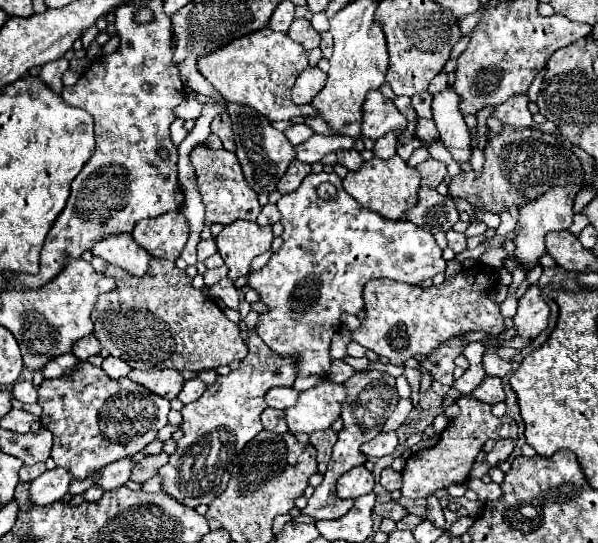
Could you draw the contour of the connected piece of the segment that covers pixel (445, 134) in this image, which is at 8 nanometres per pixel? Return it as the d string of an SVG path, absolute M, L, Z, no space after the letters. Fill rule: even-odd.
M447 88L435 94L433 100L433 122L441 134L441 142L449 150L455 162L469 162L473 152L473 138L459 112L459 96Z

